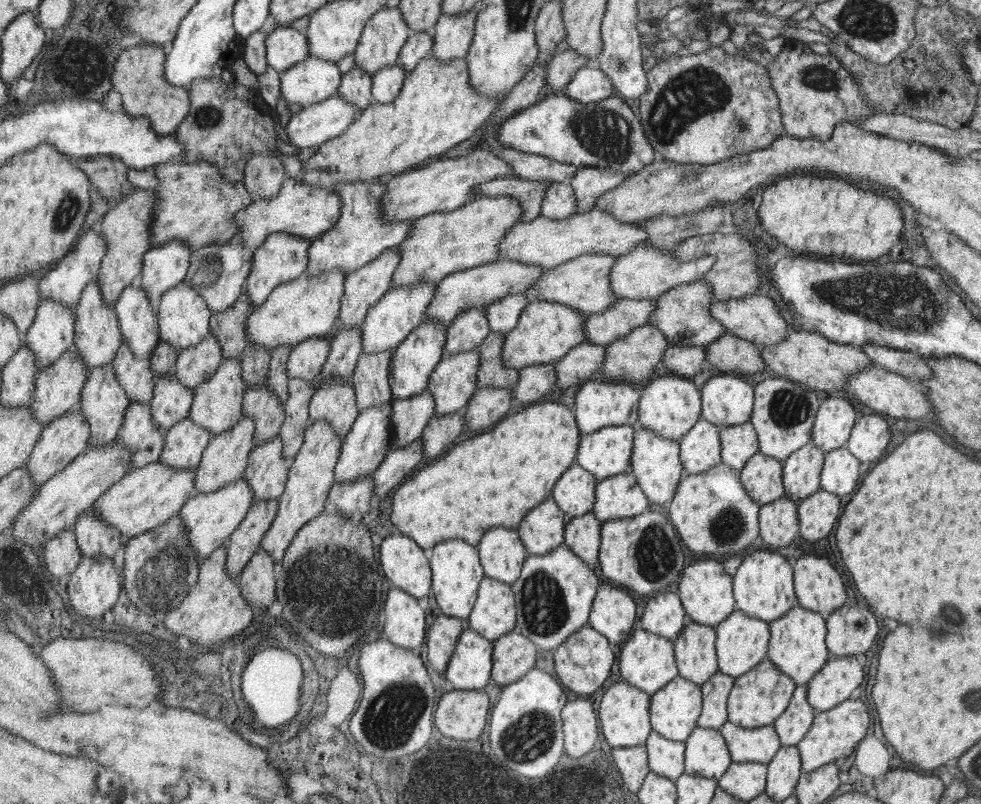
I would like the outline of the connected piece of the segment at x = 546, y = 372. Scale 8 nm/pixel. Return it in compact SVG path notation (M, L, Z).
M555 364L526 367L519 371L519 381L513 387L514 394L517 401L522 404L533 402L555 389L555 382L557 382Z

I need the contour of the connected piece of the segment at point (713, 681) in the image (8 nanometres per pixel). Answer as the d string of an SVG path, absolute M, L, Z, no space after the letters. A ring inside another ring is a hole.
M718 671L702 685L705 694L705 705L702 716L697 718L697 726L707 729L720 730L726 722L726 700L728 692L733 690L734 677Z

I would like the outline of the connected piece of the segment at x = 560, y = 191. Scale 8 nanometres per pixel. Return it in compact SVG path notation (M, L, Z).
M552 181L541 204L541 215L554 220L566 220L576 212L578 202L570 182Z

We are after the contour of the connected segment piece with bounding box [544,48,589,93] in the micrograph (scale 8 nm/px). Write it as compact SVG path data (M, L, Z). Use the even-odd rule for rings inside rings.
M570 48L562 53L554 53L553 59L547 65L544 86L548 86L555 93L563 93L573 74L584 67L588 59Z

